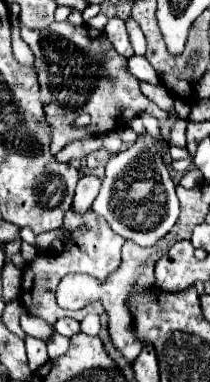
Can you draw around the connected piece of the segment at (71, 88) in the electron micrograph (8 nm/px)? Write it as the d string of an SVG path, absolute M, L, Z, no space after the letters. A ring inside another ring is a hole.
M58 22L46 30L30 30L20 24L20 34L32 48L38 62L40 100L44 104L46 120L54 132L50 144L52 154L58 154L74 138L78 140L78 132L70 124L80 112L90 112L92 116L92 124L84 136L100 134L98 126L114 126L114 130L122 130L140 114L150 114L162 124L174 118L174 114L160 110L148 96L142 94L140 80L128 70L128 60L122 58L114 46L110 46L104 32L92 28L90 24L72 26L70 22Z

